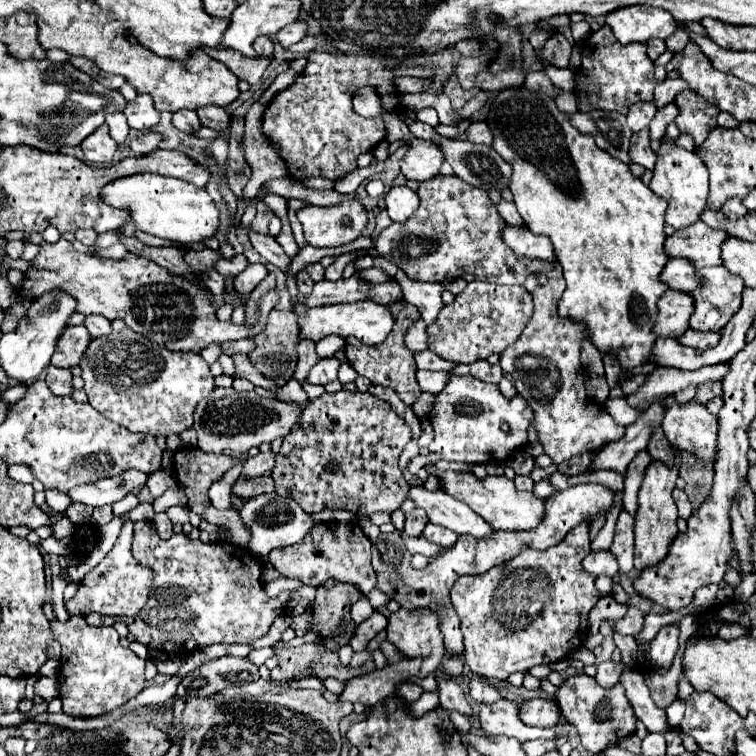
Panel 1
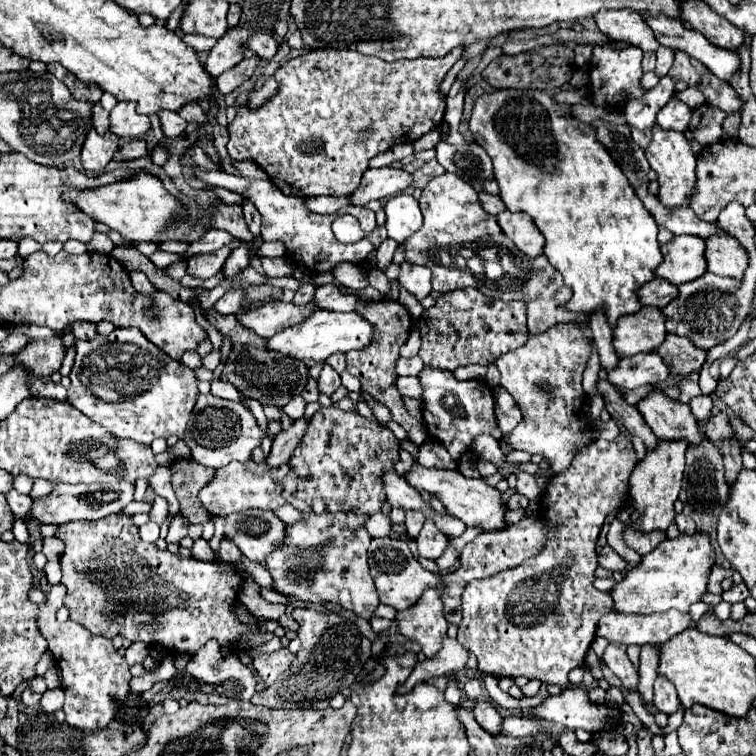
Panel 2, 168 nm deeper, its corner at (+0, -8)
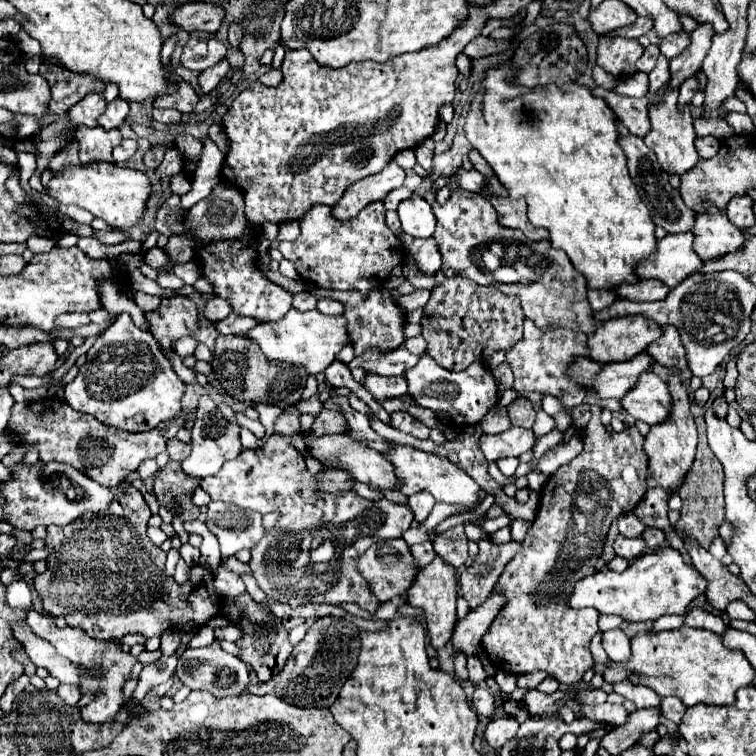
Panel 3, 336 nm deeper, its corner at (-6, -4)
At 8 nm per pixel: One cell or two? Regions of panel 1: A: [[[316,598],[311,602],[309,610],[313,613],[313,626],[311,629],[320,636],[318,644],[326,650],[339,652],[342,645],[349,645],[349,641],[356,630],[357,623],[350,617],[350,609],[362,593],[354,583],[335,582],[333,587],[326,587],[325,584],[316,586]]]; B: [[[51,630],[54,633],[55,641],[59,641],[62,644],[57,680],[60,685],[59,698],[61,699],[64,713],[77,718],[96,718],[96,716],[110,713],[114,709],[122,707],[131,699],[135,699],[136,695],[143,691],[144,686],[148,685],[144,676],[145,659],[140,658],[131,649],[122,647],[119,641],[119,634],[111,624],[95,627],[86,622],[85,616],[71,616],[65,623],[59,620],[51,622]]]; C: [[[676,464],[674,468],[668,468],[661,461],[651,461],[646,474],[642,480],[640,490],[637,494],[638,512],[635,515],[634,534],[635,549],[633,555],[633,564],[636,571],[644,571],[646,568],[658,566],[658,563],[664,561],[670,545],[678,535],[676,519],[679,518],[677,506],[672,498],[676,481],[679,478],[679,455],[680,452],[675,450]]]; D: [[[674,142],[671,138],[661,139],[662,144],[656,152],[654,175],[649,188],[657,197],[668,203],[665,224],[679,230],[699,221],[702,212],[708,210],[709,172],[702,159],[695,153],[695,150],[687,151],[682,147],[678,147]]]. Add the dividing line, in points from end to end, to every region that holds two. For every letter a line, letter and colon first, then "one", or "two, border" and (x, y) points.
A: one
B: one
C: one
D: one

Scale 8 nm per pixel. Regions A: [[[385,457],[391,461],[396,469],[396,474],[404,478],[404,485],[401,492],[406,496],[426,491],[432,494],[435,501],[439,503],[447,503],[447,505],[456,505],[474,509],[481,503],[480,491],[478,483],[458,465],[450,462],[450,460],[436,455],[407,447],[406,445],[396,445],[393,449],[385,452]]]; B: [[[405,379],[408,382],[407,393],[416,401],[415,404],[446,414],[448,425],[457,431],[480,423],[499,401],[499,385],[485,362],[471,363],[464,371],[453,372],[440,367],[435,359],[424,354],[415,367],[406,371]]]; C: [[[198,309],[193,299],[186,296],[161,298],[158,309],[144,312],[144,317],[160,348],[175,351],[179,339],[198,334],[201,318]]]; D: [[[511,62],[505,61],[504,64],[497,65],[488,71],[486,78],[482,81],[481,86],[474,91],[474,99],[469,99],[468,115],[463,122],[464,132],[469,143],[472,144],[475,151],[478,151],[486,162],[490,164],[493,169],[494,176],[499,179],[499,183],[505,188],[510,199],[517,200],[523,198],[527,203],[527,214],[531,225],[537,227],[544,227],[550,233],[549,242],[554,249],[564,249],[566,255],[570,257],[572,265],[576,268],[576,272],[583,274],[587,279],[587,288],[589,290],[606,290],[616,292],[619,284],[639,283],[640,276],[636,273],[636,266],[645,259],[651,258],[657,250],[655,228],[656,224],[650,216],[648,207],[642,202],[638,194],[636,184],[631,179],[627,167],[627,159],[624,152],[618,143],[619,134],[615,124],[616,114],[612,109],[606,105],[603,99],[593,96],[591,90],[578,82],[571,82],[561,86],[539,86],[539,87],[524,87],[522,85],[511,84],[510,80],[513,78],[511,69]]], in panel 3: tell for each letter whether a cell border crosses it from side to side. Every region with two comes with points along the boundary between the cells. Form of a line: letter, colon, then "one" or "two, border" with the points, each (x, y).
A: one
B: one
C: one
D: one

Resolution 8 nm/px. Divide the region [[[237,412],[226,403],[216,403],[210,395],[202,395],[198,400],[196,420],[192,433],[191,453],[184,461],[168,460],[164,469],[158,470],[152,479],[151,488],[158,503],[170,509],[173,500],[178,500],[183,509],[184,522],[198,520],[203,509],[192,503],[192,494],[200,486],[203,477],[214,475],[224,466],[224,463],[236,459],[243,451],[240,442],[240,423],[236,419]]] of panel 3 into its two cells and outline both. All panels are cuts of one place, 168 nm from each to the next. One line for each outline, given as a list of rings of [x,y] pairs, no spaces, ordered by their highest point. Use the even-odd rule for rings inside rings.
[[[202,395],[198,400],[196,420],[192,433],[191,453],[182,461],[182,469],[192,477],[209,477],[224,466],[224,463],[236,459],[243,451],[240,442],[240,423],[237,412],[226,403],[216,403],[210,395]]]
[[[168,460],[164,469],[158,470],[152,479],[151,488],[158,503],[170,509],[173,500],[178,500],[183,509],[184,522],[198,520],[203,509],[192,503],[192,494],[200,486],[202,478],[192,477],[182,469],[181,461]]]

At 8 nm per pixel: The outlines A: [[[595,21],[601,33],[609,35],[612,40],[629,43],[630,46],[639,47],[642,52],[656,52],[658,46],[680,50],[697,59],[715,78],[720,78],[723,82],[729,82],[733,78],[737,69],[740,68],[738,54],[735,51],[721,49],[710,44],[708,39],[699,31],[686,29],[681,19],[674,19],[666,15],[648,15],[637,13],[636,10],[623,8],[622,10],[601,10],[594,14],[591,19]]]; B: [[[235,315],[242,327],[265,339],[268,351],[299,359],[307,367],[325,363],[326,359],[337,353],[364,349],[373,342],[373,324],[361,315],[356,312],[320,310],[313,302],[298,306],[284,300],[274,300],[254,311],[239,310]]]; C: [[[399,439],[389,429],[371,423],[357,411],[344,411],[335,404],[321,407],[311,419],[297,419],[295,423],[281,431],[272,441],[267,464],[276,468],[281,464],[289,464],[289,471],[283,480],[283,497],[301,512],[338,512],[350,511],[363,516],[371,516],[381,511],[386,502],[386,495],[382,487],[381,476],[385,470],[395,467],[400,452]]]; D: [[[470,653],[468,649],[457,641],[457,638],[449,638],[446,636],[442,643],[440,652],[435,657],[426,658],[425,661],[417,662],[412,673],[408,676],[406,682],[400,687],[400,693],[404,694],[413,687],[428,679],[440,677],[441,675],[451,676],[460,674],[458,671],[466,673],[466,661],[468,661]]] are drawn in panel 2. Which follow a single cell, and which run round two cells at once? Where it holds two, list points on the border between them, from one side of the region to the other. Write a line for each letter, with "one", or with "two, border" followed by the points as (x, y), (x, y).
A: two, border (641, 14), (640, 16), (652, 31), (659, 45)
B: two, border (318, 308), (299, 322), (285, 326), (265, 340)
C: two, border (309, 420), (301, 441), (289, 458), (289, 463)
D: one

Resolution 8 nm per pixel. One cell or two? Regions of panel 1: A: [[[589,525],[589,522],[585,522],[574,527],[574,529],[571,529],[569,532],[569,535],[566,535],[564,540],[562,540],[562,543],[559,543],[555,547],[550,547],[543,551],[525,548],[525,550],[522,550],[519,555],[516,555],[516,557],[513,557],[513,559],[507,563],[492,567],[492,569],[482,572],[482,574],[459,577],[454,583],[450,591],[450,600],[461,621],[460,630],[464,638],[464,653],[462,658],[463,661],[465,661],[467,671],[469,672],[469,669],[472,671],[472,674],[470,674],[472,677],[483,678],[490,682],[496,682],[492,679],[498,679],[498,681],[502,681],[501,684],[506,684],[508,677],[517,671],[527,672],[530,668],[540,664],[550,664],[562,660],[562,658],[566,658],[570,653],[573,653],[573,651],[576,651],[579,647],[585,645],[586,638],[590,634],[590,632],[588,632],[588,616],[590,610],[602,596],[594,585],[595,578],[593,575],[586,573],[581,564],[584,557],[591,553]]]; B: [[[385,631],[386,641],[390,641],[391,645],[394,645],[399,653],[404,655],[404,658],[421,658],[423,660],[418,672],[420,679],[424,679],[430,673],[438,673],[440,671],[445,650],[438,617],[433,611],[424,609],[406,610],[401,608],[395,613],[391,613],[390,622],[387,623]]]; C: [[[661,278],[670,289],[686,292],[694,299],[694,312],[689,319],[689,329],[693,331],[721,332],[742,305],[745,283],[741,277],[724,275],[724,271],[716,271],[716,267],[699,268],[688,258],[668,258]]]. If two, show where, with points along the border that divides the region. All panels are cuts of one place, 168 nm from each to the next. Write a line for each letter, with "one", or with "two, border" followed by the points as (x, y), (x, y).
A: one
B: one
C: two, border (699, 268), (697, 274), (702, 281), (689, 293)

